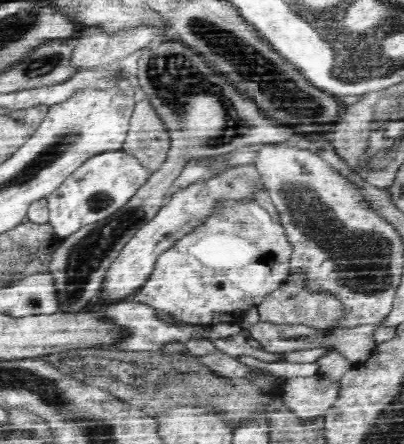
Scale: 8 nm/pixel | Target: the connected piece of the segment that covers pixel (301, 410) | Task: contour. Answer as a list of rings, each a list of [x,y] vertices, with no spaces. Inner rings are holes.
[[[318,375],[285,379],[281,398],[300,418],[324,417],[340,393],[341,384],[327,381]]]

